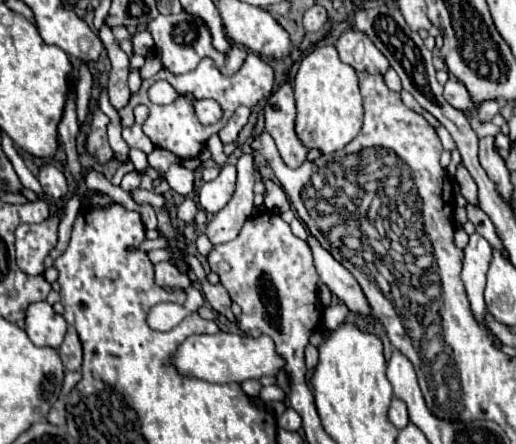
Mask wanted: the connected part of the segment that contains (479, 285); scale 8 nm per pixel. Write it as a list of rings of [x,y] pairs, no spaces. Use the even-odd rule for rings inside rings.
[[[471,234],[469,242],[465,246],[465,260],[463,260],[463,282],[467,288],[467,296],[471,302],[471,310],[479,322],[485,324],[485,300],[483,300],[483,288],[485,288],[485,274],[489,270],[491,262],[491,244],[481,234]]]

